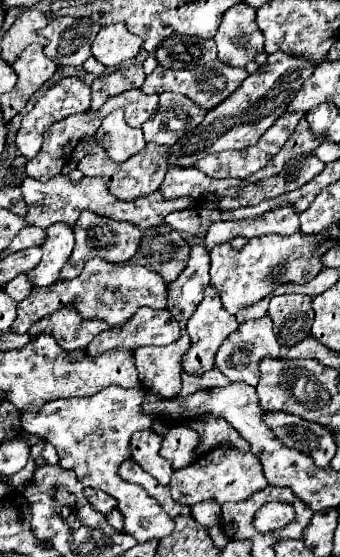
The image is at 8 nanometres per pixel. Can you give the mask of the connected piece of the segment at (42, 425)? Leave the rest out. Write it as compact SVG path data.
M109 385L91 397L53 399L39 411L21 413L23 431L51 443L59 453L61 467L75 471L85 487L99 487L119 501L119 511L125 519L125 533L133 535L137 541L163 539L175 529L175 521L163 511L157 499L153 499L141 485L123 481L117 473L119 465L131 457L131 435L149 429L153 423L153 417L143 413L143 403L145 391L141 387L123 389L119 385Z

